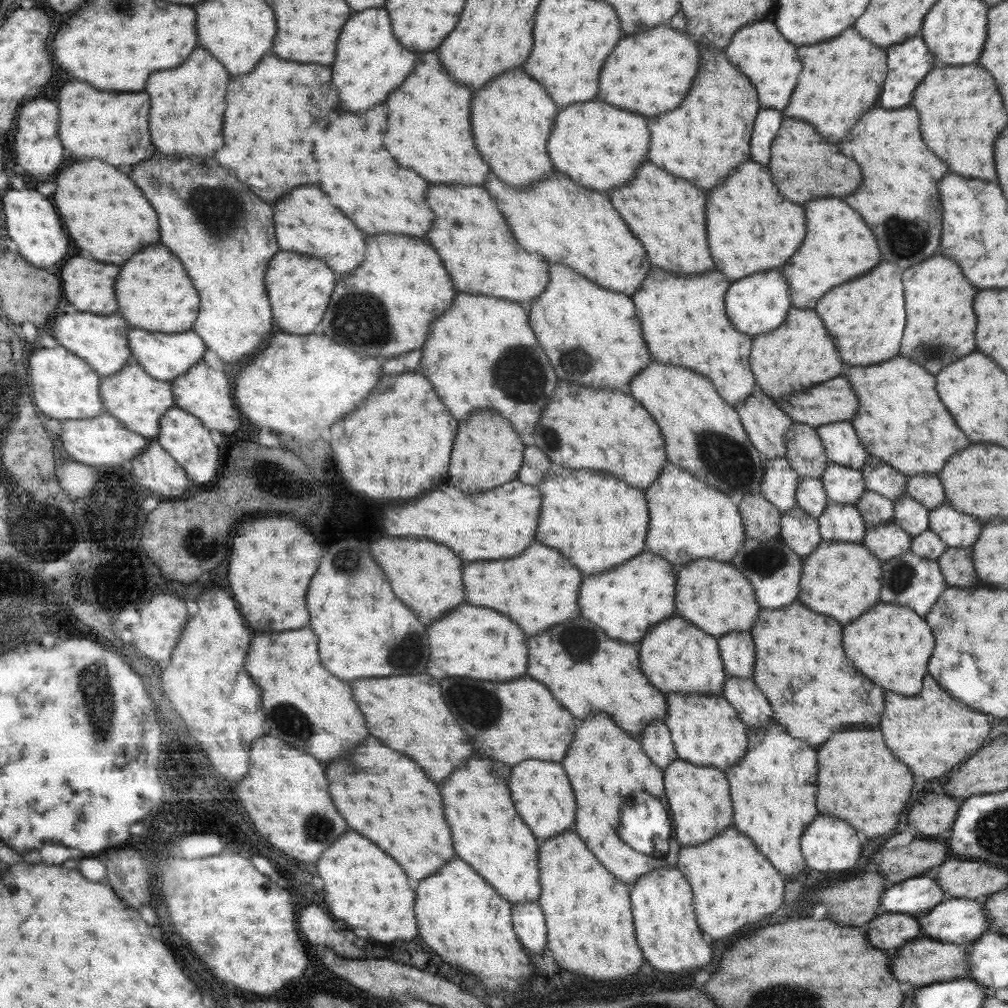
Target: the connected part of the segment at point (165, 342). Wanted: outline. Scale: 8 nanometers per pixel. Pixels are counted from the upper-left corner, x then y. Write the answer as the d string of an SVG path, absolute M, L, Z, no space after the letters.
M131 328L129 345L130 350L132 350L133 361L140 364L150 376L159 381L168 382L186 374L198 362L203 361L204 350L207 348L205 340L202 340L201 336L194 333L193 330L178 334L163 334Z

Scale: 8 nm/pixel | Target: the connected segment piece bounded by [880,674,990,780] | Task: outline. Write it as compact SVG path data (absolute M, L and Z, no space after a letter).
M930 674L926 676L926 686L918 696L886 692L886 714L882 714L880 726L882 734L886 734L886 746L890 746L890 750L894 750L894 754L914 770L914 774L920 774L926 780L942 776L958 762L966 762L990 734L988 716L956 702Z

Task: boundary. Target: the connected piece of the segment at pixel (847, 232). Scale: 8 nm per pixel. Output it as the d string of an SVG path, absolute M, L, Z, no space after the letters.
M820 198L820 200L808 202L806 218L810 218L810 234L806 234L806 242L802 242L802 250L798 250L798 254L794 254L794 258L790 258L790 262L786 262L786 266L782 266L782 270L784 270L782 274L786 274L786 278L790 278L790 294L794 294L794 306L814 308L816 302L830 288L866 274L870 268L874 268L882 260L882 256L880 256L876 238L870 232L870 228L864 224L862 216L856 210L852 210L846 202L842 202L840 198Z

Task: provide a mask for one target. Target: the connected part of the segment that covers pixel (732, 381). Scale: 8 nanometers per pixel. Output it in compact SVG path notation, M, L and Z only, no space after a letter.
M660 268L650 270L650 278L642 281L631 299L636 304L637 318L641 319L644 339L649 353L658 362L678 362L709 378L721 397L730 405L744 401L757 388L752 371L752 335L739 331L724 312L724 294L730 286L722 272L682 275L670 274Z

